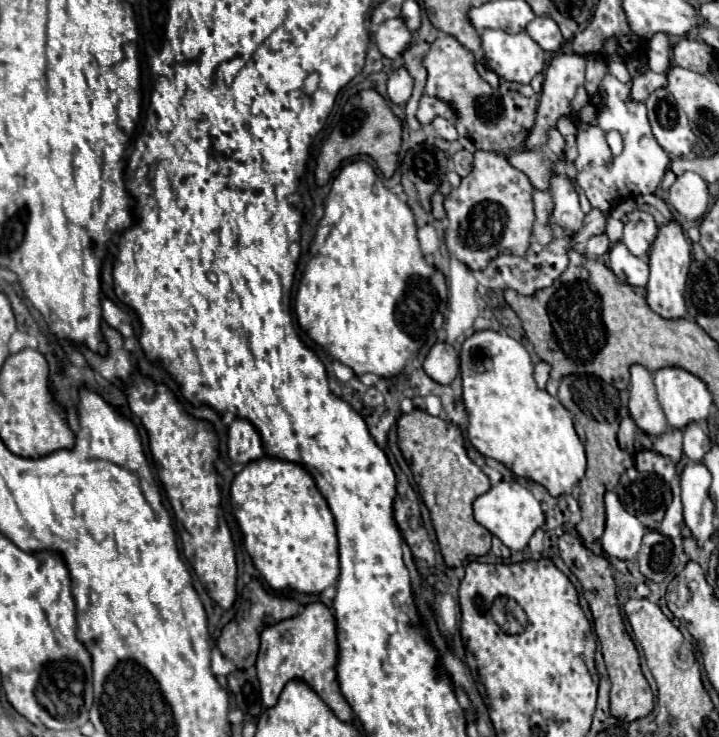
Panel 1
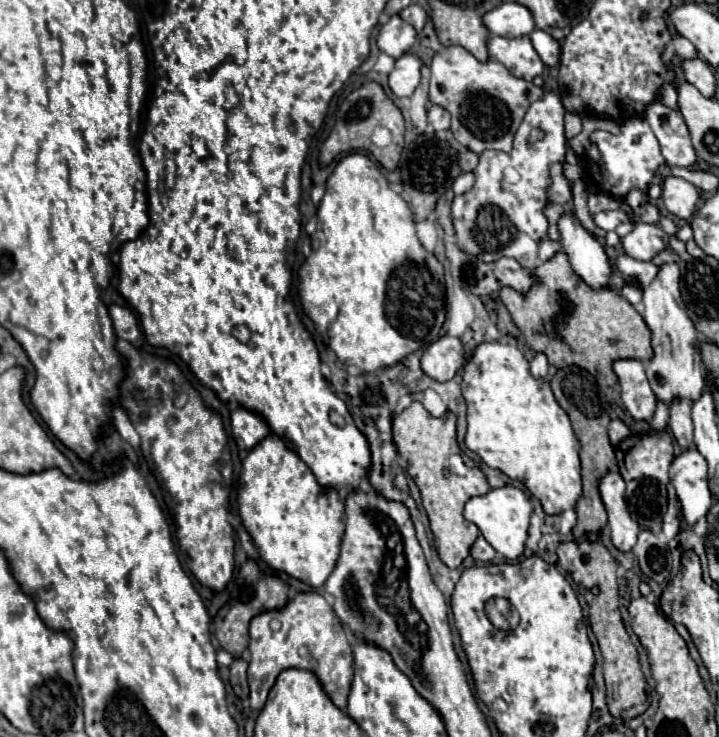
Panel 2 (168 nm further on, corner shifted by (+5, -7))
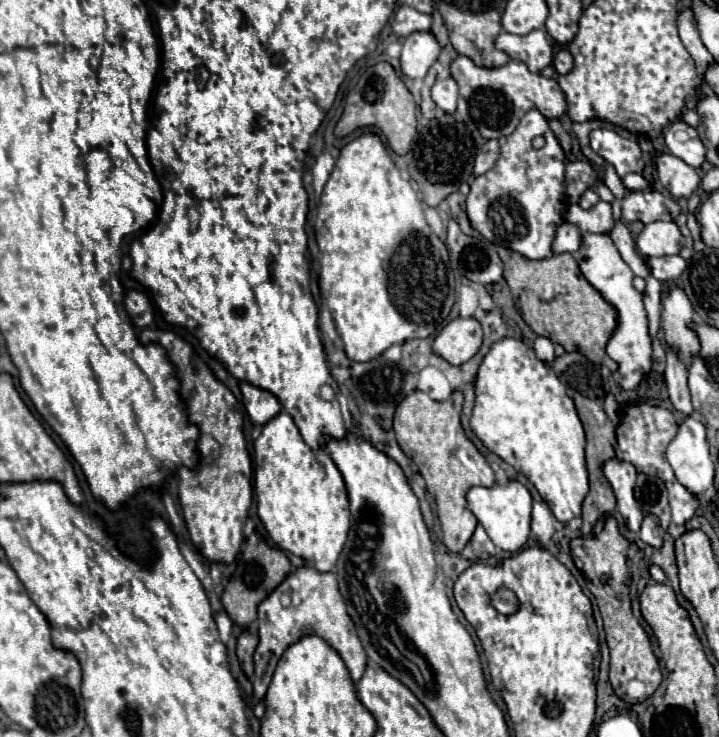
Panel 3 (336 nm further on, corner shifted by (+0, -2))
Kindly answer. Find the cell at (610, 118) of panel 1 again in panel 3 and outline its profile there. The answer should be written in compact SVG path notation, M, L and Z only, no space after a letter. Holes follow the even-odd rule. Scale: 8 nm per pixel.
M611 129L591 131L591 147L617 169L619 177L629 173L643 173L645 165L653 159L653 153L645 153L637 141L625 139Z

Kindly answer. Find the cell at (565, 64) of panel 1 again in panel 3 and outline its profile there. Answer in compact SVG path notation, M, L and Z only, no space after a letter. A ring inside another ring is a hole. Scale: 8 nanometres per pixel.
M531 109L511 135L499 139L499 159L495 167L471 183L471 191L467 195L467 215L471 227L489 243L517 251L527 259L551 257L551 241L565 211L563 179L563 147L549 129L547 117L539 109ZM537 135L545 137L545 145L541 149L531 145Z

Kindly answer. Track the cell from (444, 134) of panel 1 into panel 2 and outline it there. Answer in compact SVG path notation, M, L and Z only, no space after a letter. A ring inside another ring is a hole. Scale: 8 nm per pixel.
M432 104L428 110L428 122L436 130L448 130L450 128L450 114L444 108L438 108L438 104Z

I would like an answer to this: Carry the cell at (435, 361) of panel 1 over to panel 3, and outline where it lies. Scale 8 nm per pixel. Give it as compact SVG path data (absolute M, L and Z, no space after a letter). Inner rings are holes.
M453 319L449 321L441 333L433 341L433 351L443 357L449 365L463 365L469 361L481 347L481 327L471 319Z

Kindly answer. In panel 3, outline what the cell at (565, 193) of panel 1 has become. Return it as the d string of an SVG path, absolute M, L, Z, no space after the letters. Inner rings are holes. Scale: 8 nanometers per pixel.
M583 233L579 251L575 253L581 273L585 279L617 309L617 329L607 343L607 355L619 365L619 385L623 389L637 389L645 377L651 373L651 337L647 331L647 315L643 309L643 295L633 287L633 271L621 259L617 247L609 235L603 233Z

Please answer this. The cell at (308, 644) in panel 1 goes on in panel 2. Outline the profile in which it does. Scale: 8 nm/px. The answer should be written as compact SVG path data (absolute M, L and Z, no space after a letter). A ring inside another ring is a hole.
M296 592L286 606L274 612L262 612L254 616L250 622L250 666L248 666L248 682L250 682L250 706L260 710L266 702L270 688L274 686L278 674L284 668L302 668L314 672L326 694L338 708L346 708L346 698L350 692L352 676L354 676L354 656L352 644L332 612L326 598L318 592ZM278 620L280 630L272 630L270 622Z

